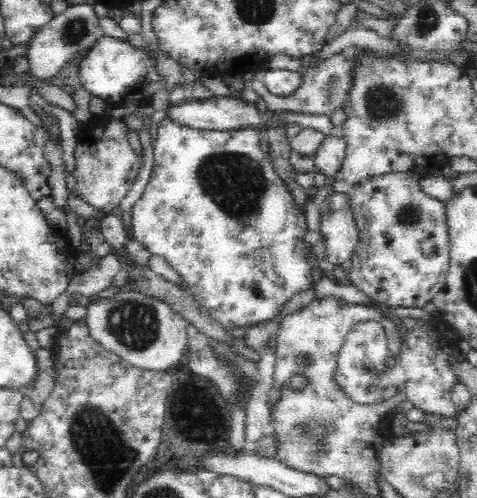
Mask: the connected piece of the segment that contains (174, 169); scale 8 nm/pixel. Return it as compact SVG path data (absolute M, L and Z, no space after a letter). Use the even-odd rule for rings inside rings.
M164 117L154 129L153 170L148 185L140 200L130 210L129 222L135 242L144 246L144 249L152 255L164 257L188 283L191 294L196 294L195 298L199 304L228 332L241 333L259 324L274 323L283 314L285 305L292 295L308 284L310 276L309 266L302 255L304 247L309 245L303 241L308 232L305 215L296 209L290 193L286 191L284 183L280 181L272 167L271 158L261 151L259 144L263 135L257 130L196 130L178 123L172 117Z

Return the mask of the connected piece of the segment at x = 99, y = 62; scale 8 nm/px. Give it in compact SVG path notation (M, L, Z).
M104 36L84 52L84 58L78 64L80 88L84 88L94 98L107 102L144 102L152 93L162 88L160 76L154 70L147 49L138 49L128 40Z

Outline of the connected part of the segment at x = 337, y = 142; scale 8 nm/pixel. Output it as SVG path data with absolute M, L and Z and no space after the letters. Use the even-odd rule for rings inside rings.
M340 134L322 139L313 156L315 171L330 178L340 170L345 157L345 138Z

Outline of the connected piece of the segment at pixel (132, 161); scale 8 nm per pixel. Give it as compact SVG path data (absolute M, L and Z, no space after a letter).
M92 116L85 124L79 124L77 143L74 149L76 159L76 191L96 208L100 214L109 214L120 206L138 179L142 168L141 160L130 144L132 128L126 120L110 116Z

